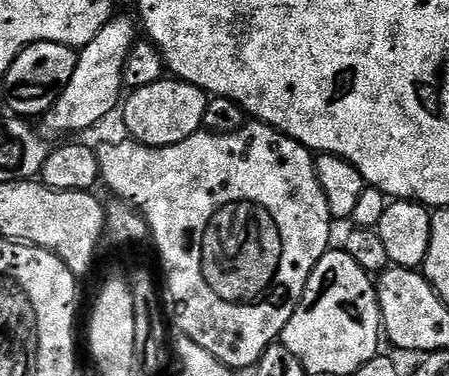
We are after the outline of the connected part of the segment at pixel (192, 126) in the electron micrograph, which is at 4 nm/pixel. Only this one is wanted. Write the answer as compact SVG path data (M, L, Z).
M161 79L141 89L133 89L122 101L124 125L128 128L127 136L142 145L149 145L151 149L161 149L170 147L174 143L182 143L182 139L190 139L190 135L201 132L209 100L209 94L203 93L198 87L175 79Z

